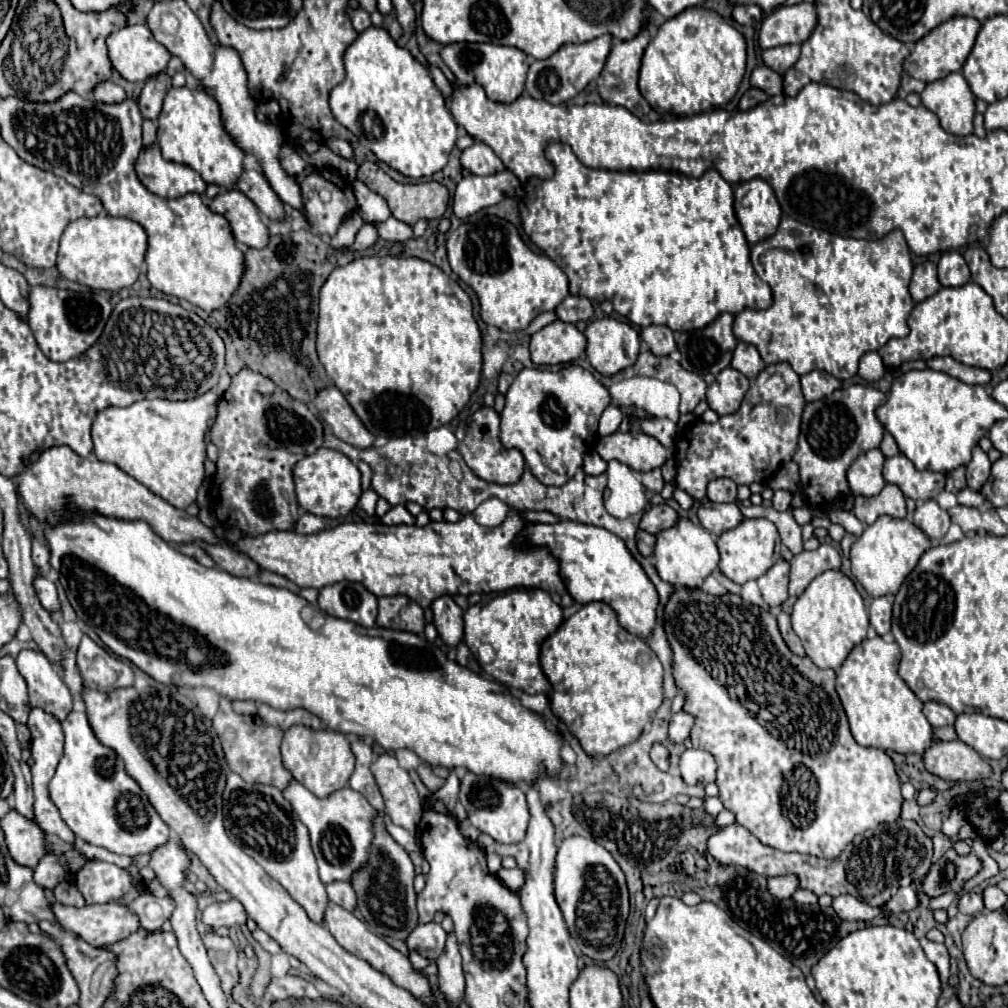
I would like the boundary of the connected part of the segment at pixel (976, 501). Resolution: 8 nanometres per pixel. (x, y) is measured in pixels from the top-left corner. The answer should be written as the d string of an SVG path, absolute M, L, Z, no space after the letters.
M963 489L957 494L958 503L968 507L979 507L985 501L985 497L980 492L971 489Z

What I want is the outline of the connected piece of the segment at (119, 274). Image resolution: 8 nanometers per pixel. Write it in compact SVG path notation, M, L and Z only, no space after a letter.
M98 214L94 218L78 218L70 222L62 234L58 250L58 272L74 282L98 290L120 290L132 286L140 276L140 266L148 250L146 230L130 218L114 218Z

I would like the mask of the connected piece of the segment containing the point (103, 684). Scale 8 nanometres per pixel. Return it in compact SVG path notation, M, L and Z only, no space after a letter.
M86 634L78 646L78 668L84 678L84 684L92 690L112 692L116 688L132 686L134 672L130 664L122 662L120 658L106 652Z

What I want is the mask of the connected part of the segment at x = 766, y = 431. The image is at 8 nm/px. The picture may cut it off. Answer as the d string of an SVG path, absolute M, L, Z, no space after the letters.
M786 362L768 364L750 384L742 406L734 414L720 416L714 424L698 420L682 432L680 442L676 444L676 486L692 498L702 500L706 498L708 482L716 478L730 478L736 484L746 486L752 482L764 482L784 462L792 460L804 406L806 400L800 388L800 376L792 366Z

